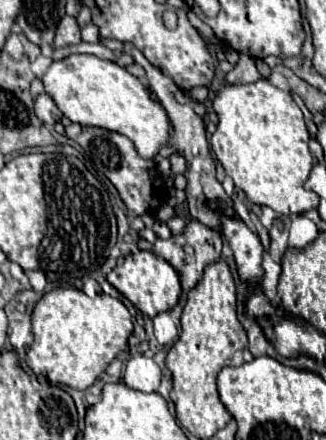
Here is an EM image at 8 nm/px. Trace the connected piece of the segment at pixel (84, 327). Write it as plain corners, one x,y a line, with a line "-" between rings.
55,288
43,294
43,298
35,304
31,325
35,340
27,350
27,366
37,376
45,376
51,384
63,384
75,390
87,390
117,358
117,354
128,347
128,338
133,332
131,314
121,300
111,298
109,294
97,294
95,298
89,298
77,288

